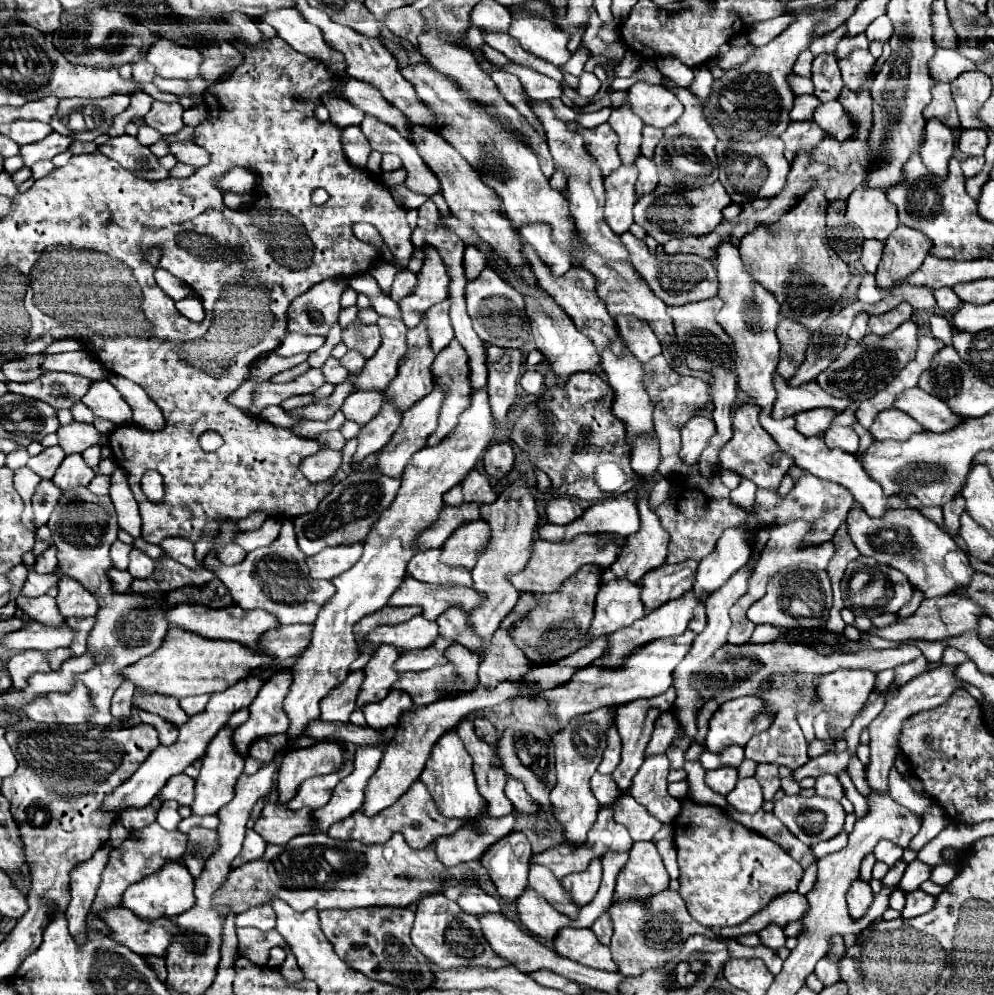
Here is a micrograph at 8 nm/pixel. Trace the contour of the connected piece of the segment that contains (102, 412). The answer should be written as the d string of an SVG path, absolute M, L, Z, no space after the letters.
M108 381L92 383L92 389L84 395L82 403L100 419L112 421L116 425L126 425L132 421L132 409L124 397Z

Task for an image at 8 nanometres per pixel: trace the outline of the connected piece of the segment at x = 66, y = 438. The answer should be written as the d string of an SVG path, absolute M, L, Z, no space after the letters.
M72 421L66 427L60 427L56 433L58 433L58 439L60 439L60 447L68 455L70 453L82 453L90 445L100 443L100 437L102 437L92 425L78 423L78 421Z

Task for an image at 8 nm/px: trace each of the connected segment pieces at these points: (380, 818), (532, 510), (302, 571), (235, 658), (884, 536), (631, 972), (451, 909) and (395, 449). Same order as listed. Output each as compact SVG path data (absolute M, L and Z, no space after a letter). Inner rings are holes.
M416 781L392 807L380 811L374 817L364 815L362 809L354 811L350 817L332 823L328 830L328 835L334 839L356 839L360 843L366 845L374 845L374 843L386 843L392 833L402 833L404 839L408 841L408 845L412 845L414 849L424 849L428 843L436 841L438 837L448 837L454 835L456 829L460 829L466 821L462 819L446 819L444 815L440 815L440 809L436 807L436 801L432 799L432 795L428 795L428 789L424 787L424 781Z
M524 477L510 483L498 495L498 499L494 503L482 505L480 511L482 511L484 521L492 527L492 537L490 537L488 549L480 555L476 567L472 569L474 589L478 589L486 595L486 603L470 613L470 623L480 637L490 639L492 633L498 629L500 621L514 609L514 605L520 597L516 587L508 581L508 575L516 575L526 567L526 563L532 555L532 543L536 537L534 533L536 533L536 527L540 521L540 513L538 513L536 499L532 495L532 485Z
M290 519L282 523L280 537L272 545L248 553L246 559L238 565L222 565L214 573L230 589L234 605L244 609L264 609L272 613L280 625L312 623L312 613L320 611L320 607L324 605L324 597L332 597L336 593L330 581L318 581L308 575L310 571L306 565L306 557L298 549Z
M178 627L168 631L170 637L164 639L162 647L158 647L152 655L136 661L120 675L122 679L134 683L134 687L142 689L144 693L158 693L176 699L194 697L194 695L212 695L218 691L226 691L228 687L236 685L240 679L248 677L252 669L270 665L270 657L252 651L250 647L236 643L236 641L218 641L218 639L204 639L200 635L192 635Z
M900 497L890 499L890 509L880 519L868 517L860 509L860 505L854 503L852 511L848 513L848 533L862 555L874 557L880 565L902 571L908 577L912 589L920 591L924 599L954 595L958 587L966 587L966 583L974 575L974 569L970 567L964 551L954 543L954 539L944 533L936 523L926 519L920 511L910 509ZM942 553L958 555L942 559Z
M664 889L650 899L632 897L628 901L612 901L608 915L614 923L614 935L610 945L612 959L616 961L618 971L626 977L640 977L644 971L666 967L668 959L674 959L686 939L694 933L714 935L710 929L692 919L682 895L672 889Z
M442 893L426 895L424 899L420 899L416 907L416 921L412 927L412 943L440 969L462 965L488 965L488 967L508 965L508 961L496 957L492 953L492 947L488 947L488 941L480 931L476 915L460 911L460 905L456 901L450 901Z
M434 381L434 389L404 413L398 431L392 435L390 443L382 449L382 453L380 453L380 457L378 457L378 463L376 463L376 469L378 469L380 473L384 473L384 475L388 475L388 477L400 477L400 475L402 475L402 471L404 471L404 467L408 465L410 457L412 457L416 451L420 451L420 449L426 445L428 435L434 433L442 403L444 403L444 387L442 387L438 381Z

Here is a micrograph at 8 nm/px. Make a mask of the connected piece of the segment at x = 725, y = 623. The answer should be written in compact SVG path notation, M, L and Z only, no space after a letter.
M742 567L740 571L736 571L736 575L732 575L732 579L728 579L724 587L720 587L706 599L708 625L694 639L688 655L712 655L716 649L720 649L726 643L726 635L732 625L728 611L746 593L750 573L752 567Z

